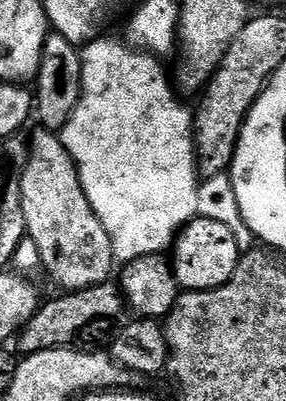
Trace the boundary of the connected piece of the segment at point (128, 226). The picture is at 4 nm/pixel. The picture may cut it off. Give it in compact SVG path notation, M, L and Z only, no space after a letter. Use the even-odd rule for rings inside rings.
M108 39L83 45L82 94L59 138L76 163L82 190L86 190L94 214L98 214L106 234L110 234L117 261L129 262L167 253L184 228L200 216L198 194L202 177L198 171L193 109L180 104L181 97L170 76L164 73L160 65L163 63L151 54L133 50L123 39Z

